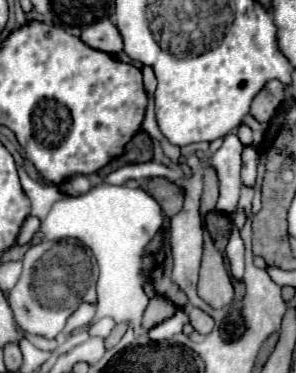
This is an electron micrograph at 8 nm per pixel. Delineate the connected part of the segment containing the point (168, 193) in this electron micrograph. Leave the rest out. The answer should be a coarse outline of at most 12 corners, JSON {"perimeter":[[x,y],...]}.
{"perimeter":[[164,177],[142,183],[166,217],[184,203],[184,189]]}

